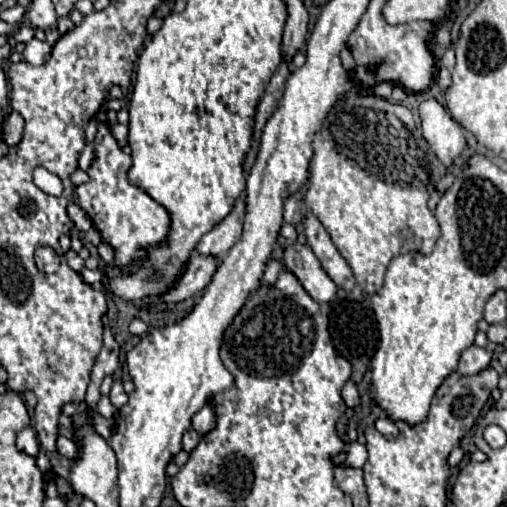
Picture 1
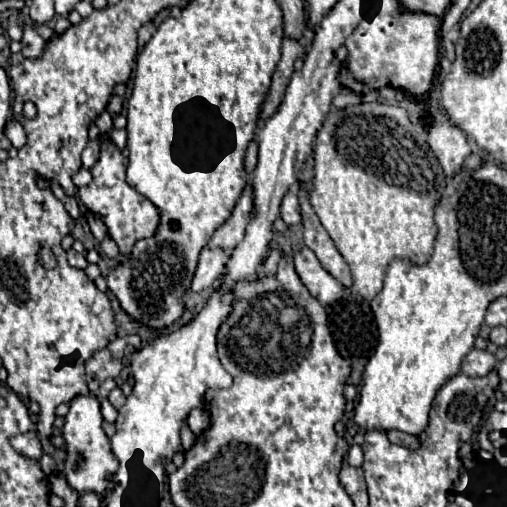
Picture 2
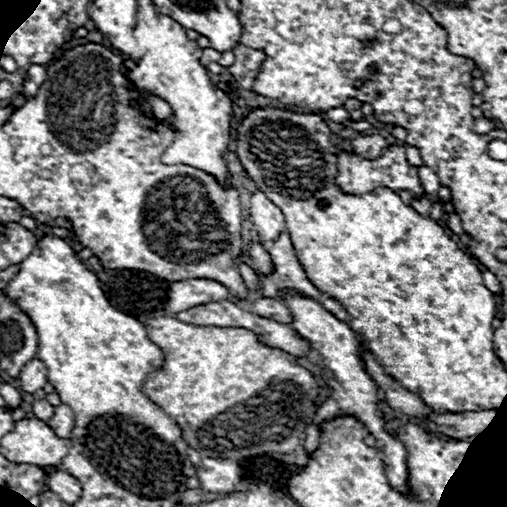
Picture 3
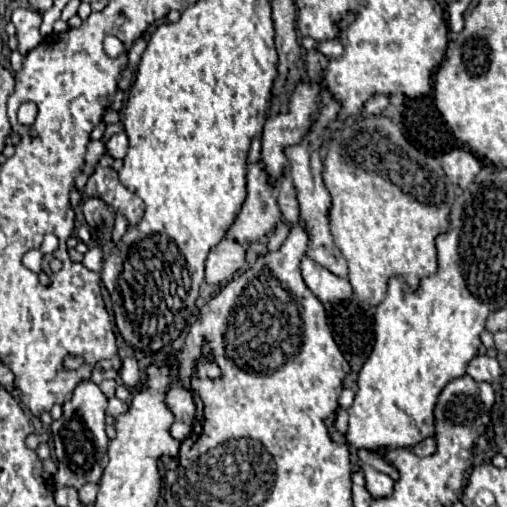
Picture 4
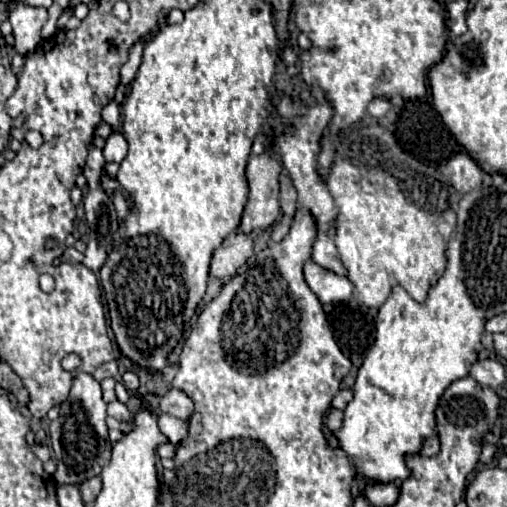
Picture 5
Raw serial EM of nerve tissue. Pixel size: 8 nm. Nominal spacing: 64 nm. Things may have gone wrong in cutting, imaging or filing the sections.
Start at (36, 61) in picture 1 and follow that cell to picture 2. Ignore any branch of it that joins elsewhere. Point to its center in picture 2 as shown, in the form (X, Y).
(33, 48)

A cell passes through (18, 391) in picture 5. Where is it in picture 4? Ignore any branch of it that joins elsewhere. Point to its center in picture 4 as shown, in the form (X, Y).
(6, 379)

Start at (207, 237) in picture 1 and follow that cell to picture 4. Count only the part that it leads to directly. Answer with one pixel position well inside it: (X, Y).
(260, 215)

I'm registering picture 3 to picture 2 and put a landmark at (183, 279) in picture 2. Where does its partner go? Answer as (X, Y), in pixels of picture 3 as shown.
(273, 181)

